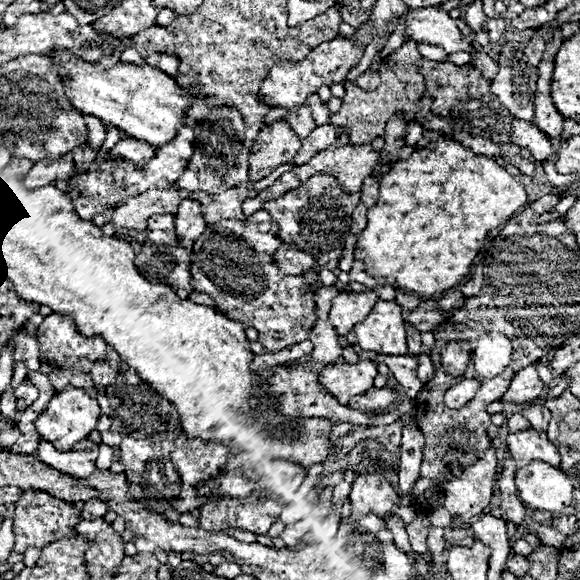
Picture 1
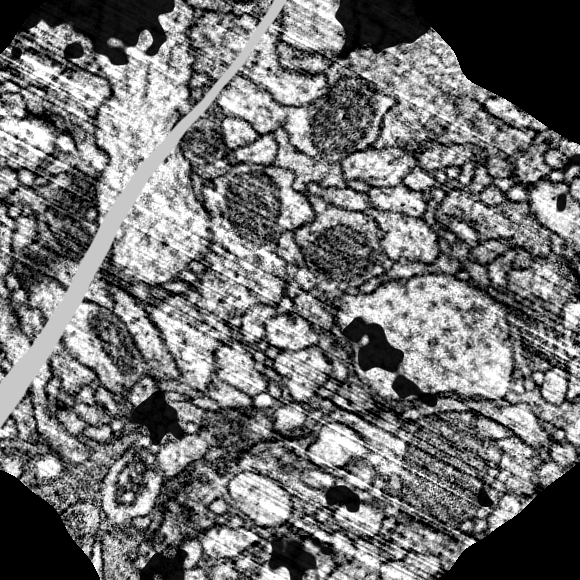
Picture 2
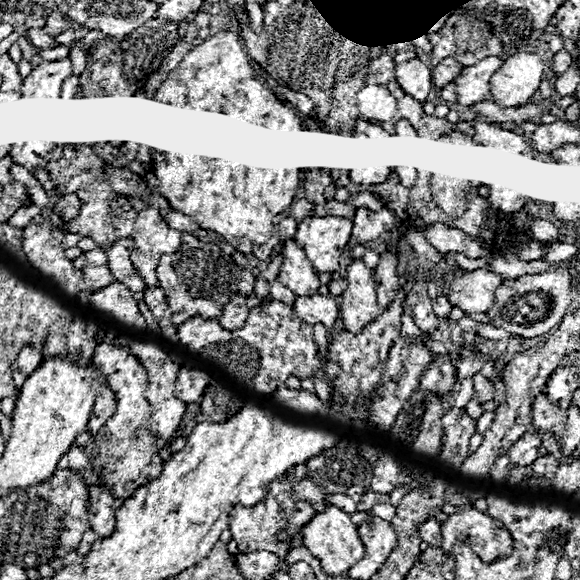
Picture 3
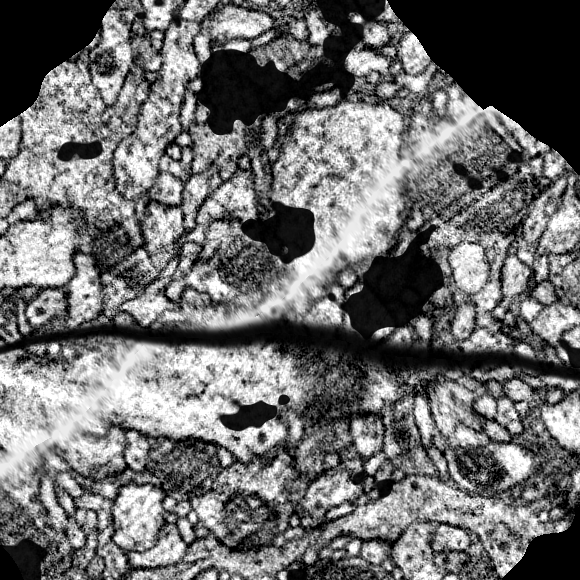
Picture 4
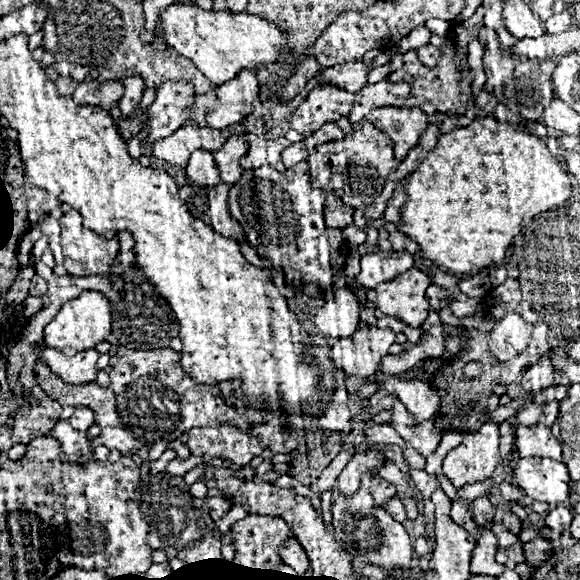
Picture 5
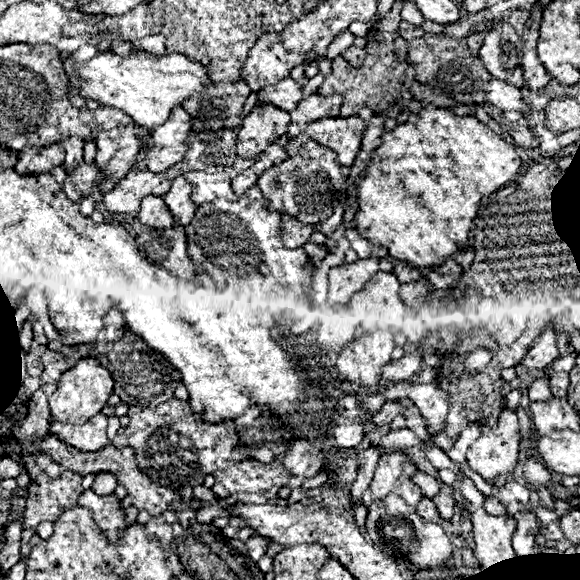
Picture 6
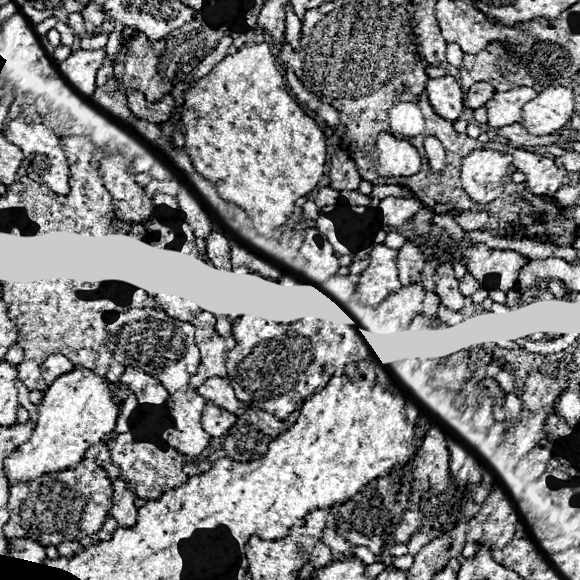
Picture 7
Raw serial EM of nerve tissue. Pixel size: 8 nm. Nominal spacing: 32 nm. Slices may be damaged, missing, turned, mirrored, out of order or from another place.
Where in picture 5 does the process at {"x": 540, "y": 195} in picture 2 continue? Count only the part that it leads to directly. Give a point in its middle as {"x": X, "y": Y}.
{"x": 521, "y": 22}

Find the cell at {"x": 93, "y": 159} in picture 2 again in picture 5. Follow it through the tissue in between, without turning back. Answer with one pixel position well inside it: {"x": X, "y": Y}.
{"x": 86, "y": 255}

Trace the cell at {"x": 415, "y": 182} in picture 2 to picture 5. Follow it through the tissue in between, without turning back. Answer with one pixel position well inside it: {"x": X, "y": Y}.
{"x": 353, "y": 77}

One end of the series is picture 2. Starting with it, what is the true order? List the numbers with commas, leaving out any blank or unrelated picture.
2, 7, 3, 1, 4, 6, 5

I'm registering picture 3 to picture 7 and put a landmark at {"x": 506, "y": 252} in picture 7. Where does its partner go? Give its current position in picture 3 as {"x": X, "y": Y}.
{"x": 479, "y": 272}

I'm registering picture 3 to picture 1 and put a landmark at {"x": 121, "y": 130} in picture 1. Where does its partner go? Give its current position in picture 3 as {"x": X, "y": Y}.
{"x": 80, "y": 428}

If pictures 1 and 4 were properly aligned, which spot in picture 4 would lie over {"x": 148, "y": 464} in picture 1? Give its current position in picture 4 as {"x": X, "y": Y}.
{"x": 227, "y": 509}

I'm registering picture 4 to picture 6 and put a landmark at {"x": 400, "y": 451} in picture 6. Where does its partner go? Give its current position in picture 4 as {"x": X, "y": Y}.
{"x": 444, "y": 382}

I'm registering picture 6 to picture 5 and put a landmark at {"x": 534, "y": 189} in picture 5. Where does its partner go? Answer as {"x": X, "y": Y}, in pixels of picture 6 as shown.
{"x": 485, "y": 169}

